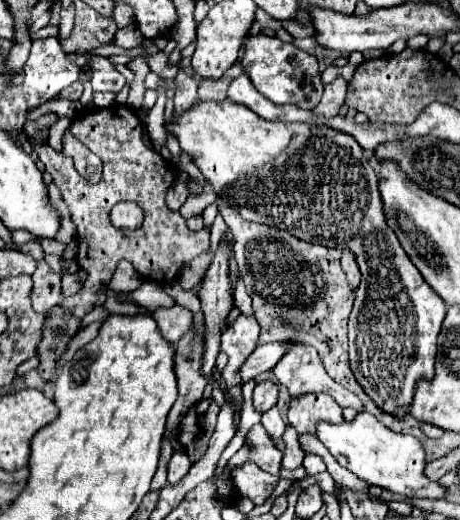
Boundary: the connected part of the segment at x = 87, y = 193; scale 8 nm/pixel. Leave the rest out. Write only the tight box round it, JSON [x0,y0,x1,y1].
[33,106,209,318]

